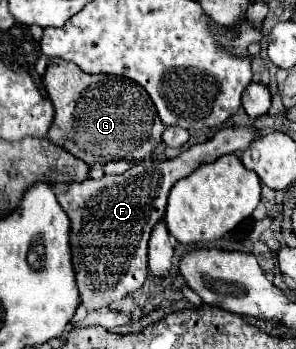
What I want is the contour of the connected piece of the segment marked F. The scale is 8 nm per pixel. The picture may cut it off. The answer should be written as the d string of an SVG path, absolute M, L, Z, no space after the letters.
M251 126L221 128L211 140L183 150L177 158L163 162L143 160L121 176L103 176L101 180L69 184L63 194L57 194L57 200L71 222L69 246L81 304L87 310L101 310L109 306L109 302L139 290L147 278L149 236L163 220L173 184L189 176L201 164L213 162L225 154L243 152L253 140L255 130Z

